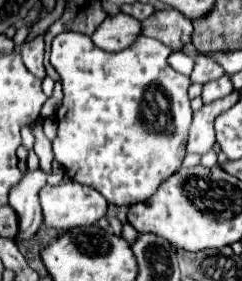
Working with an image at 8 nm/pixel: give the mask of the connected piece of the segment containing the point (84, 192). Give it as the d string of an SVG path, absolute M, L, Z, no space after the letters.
M65 179L59 185L45 185L39 191L43 225L71 229L97 223L107 213L107 201L89 185Z

